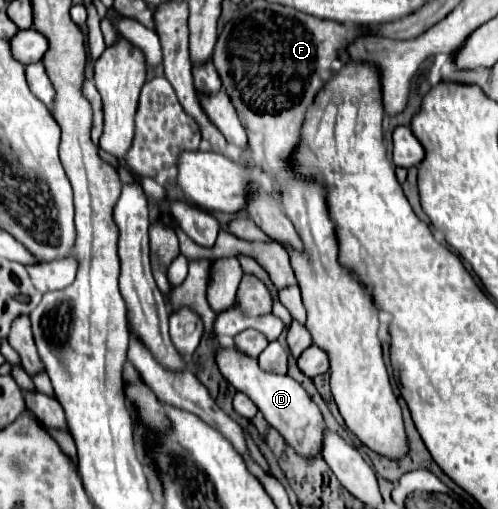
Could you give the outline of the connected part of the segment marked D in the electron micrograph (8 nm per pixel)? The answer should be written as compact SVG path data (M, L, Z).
M234 345L226 347L218 353L216 357L218 369L222 371L222 375L228 379L228 383L248 395L248 399L252 399L258 407L258 411L264 415L264 419L276 429L280 431L280 435L284 437L284 441L298 451L304 459L316 459L320 457L320 447L324 443L324 419L322 413L318 409L318 405L308 397L308 393L288 375L274 375L274 373L266 373L258 367L258 361L252 357L246 357L244 353L240 353Z

